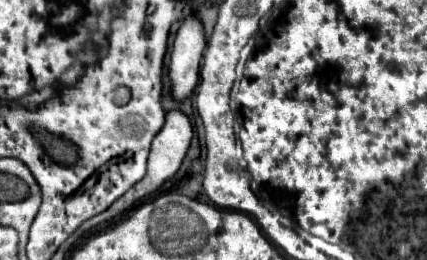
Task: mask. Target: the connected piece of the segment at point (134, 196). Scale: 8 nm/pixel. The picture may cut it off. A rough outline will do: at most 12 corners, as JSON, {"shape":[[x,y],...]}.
{"shape":[[181,110],[153,138],[147,174],[109,210],[123,214],[181,166],[193,138]]}

